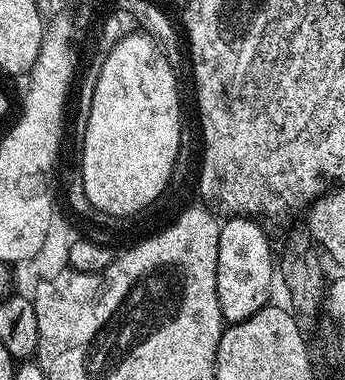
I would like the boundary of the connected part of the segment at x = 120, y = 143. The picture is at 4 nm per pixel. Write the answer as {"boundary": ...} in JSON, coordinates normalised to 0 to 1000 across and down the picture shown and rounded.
{"boundary":[[[383,89],[348,103],[336,124],[325,124],[319,139],[304,142],[299,171],[290,176],[287,197],[275,208],[275,239],[267,250],[264,297],[255,303],[249,366],[241,374],[241,487],[243,505],[264,529],[264,545],[272,555],[296,566],[316,566],[325,555],[374,555],[374,550],[400,550],[403,534],[417,534],[429,513],[481,471],[481,455],[490,455],[493,421],[501,421],[499,397],[504,382],[516,382],[516,276],[504,276],[504,213],[493,213],[493,182],[481,182],[481,161],[446,139],[446,116],[420,103],[391,103]]]}

